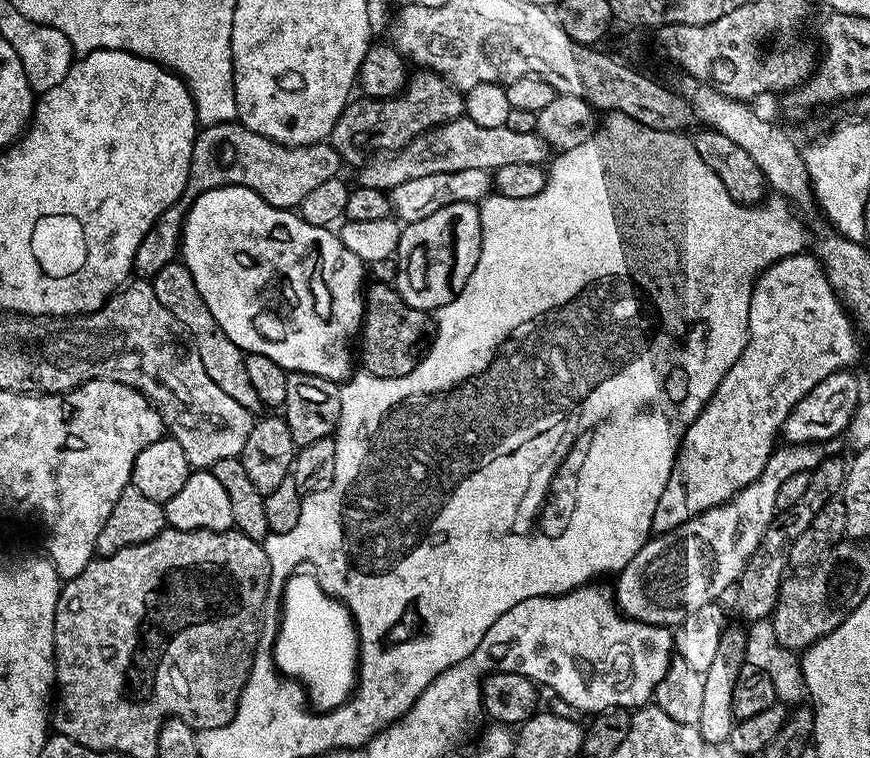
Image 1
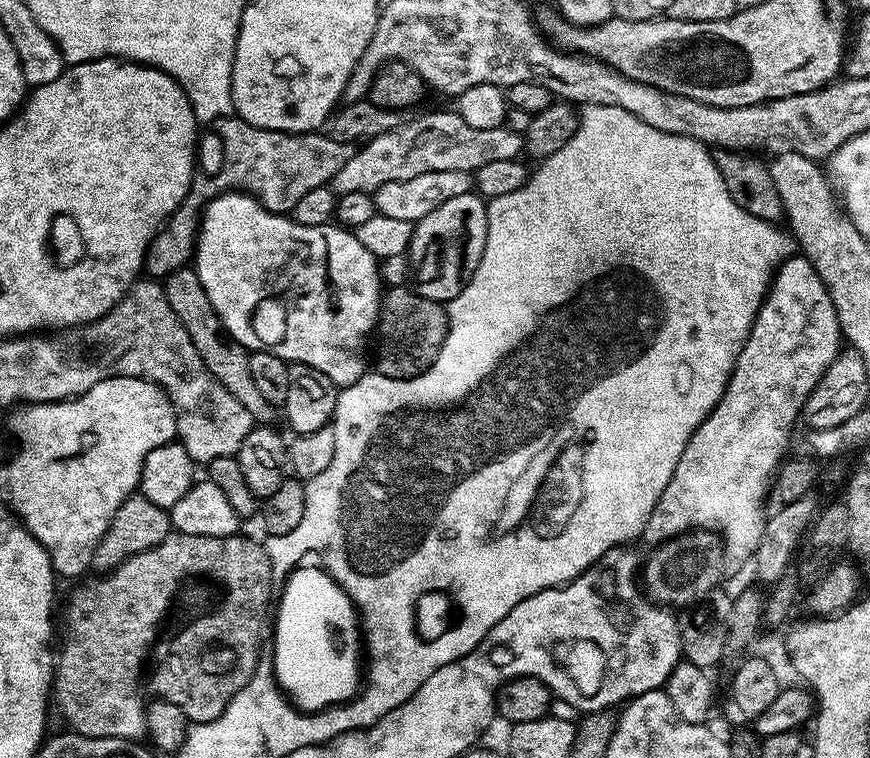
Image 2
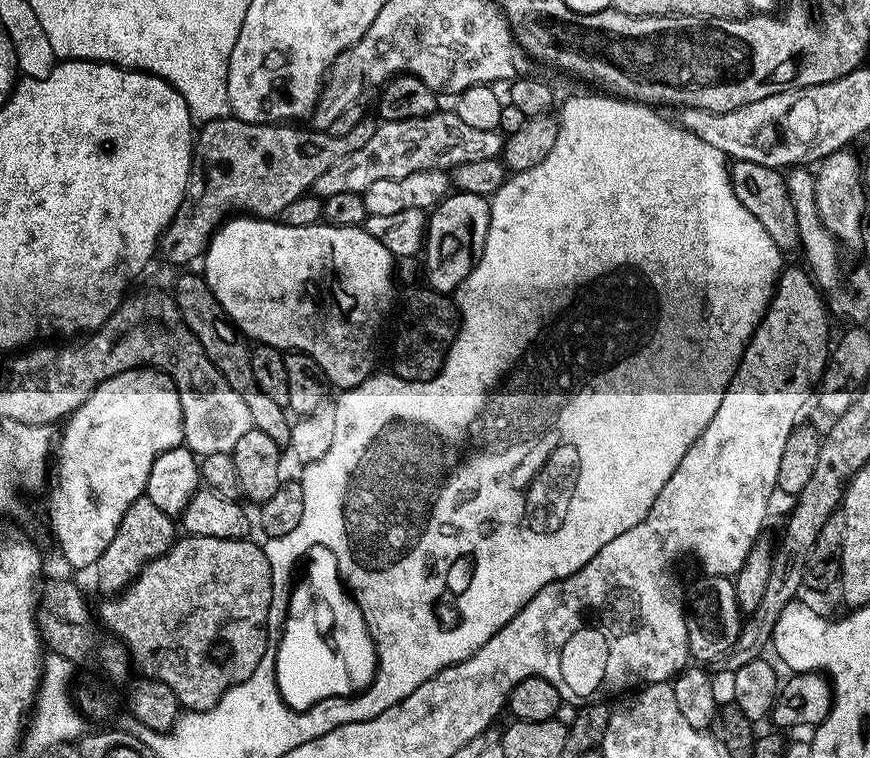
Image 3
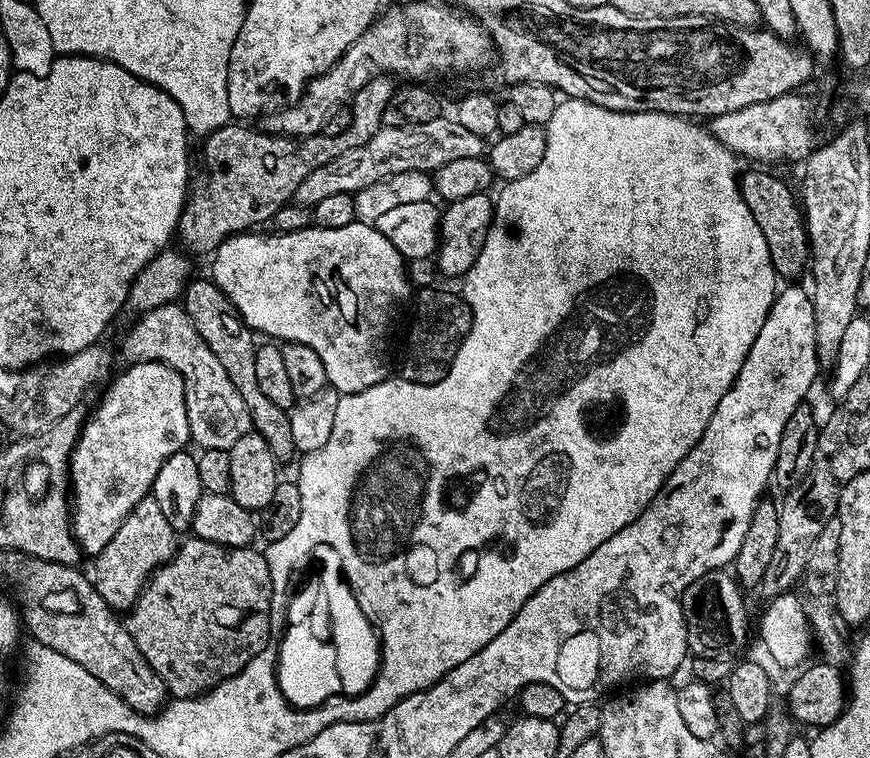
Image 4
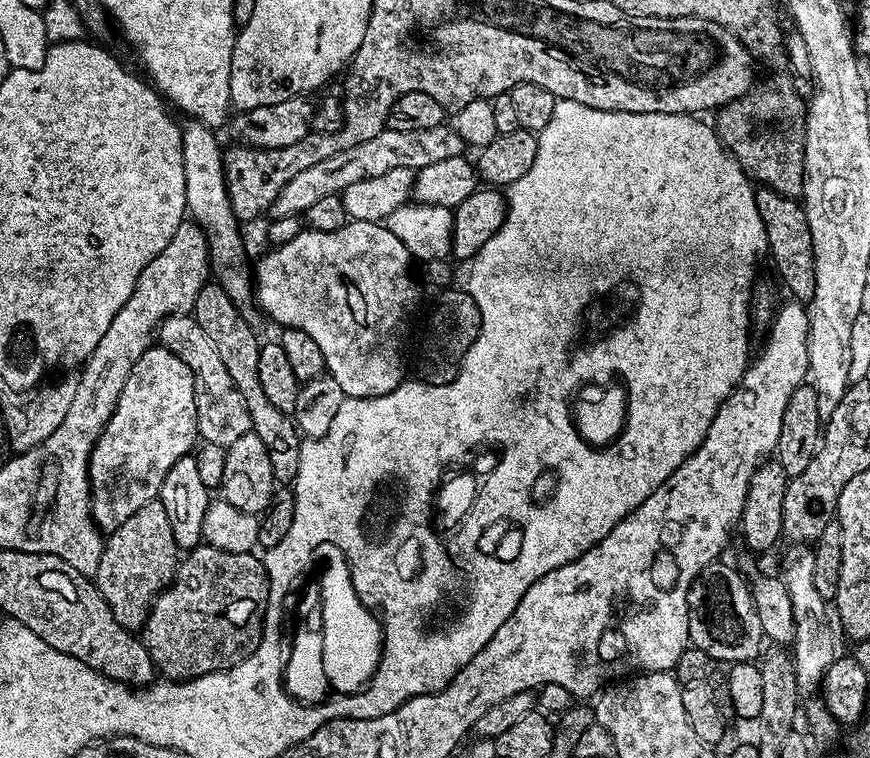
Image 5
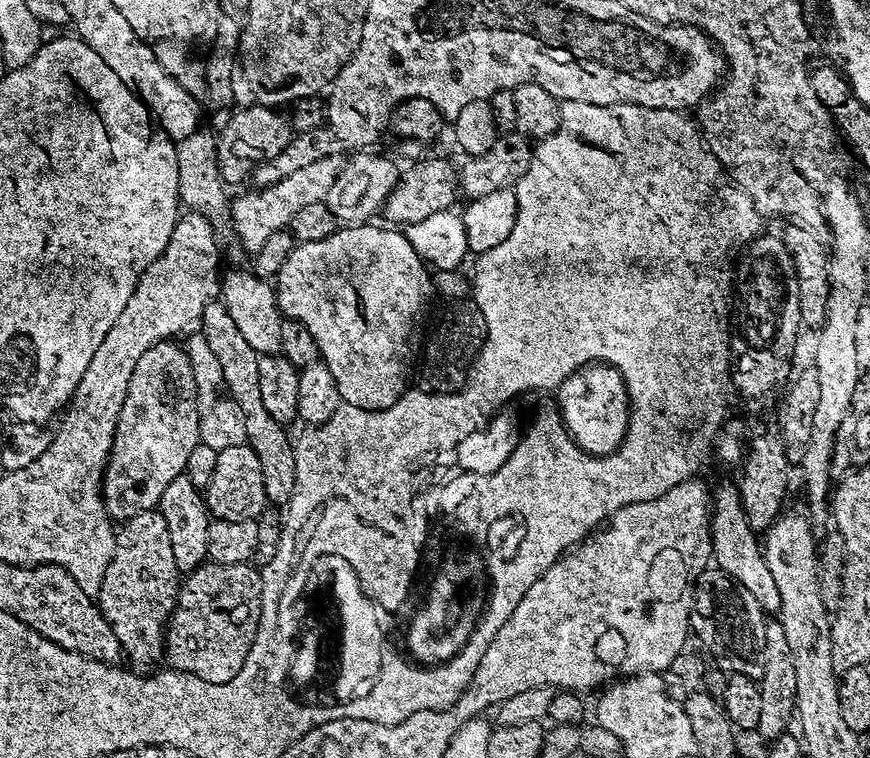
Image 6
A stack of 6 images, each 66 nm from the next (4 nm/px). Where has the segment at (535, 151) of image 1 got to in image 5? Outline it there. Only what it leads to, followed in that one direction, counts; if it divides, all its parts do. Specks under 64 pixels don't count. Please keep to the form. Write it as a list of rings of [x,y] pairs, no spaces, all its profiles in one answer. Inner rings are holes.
[[[447,123],[434,126],[430,130],[390,130],[385,127],[374,138],[358,146],[350,146],[350,150],[345,152],[336,152],[334,158],[314,162],[314,166],[302,170],[302,174],[290,178],[290,182],[282,186],[282,194],[272,203],[270,212],[273,217],[300,216],[313,202],[343,194],[350,182],[384,176],[386,170],[395,168],[419,170],[422,166],[431,166],[433,162],[442,162],[442,158],[463,156],[465,152],[464,139]]]

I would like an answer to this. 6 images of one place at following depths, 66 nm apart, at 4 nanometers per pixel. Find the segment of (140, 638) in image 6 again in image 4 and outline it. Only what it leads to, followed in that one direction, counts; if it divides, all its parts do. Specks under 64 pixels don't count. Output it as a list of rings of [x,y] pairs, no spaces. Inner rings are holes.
[[[146,498],[134,506],[134,510],[118,526],[118,534],[110,538],[110,542],[91,561],[91,579],[98,594],[114,610],[131,609],[136,603],[145,584],[152,578],[152,573],[163,564],[168,563],[176,554],[178,533],[166,522],[166,514],[162,514],[162,506],[151,498]]]

